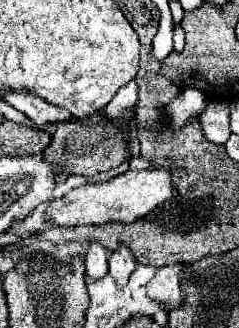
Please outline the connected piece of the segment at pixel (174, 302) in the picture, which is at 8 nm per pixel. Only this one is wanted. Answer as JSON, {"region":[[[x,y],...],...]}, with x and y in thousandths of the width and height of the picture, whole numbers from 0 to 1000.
{"region":[[[715,805],[715,811],[665,817],[640,860],[623,860],[615,902],[690,927],[699,945],[749,933],[766,921],[766,896],[749,884],[749,829],[757,823],[766,823],[757,805]]]}

